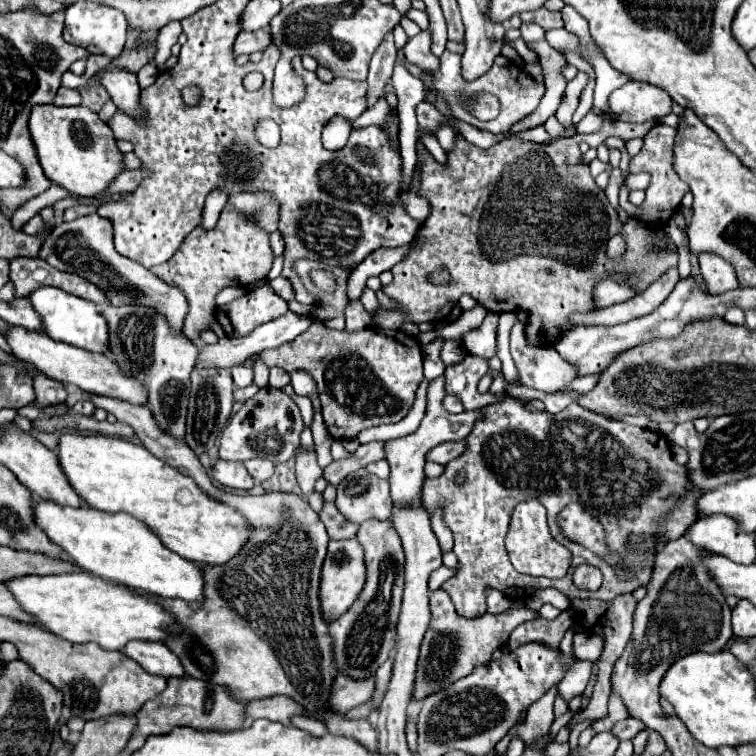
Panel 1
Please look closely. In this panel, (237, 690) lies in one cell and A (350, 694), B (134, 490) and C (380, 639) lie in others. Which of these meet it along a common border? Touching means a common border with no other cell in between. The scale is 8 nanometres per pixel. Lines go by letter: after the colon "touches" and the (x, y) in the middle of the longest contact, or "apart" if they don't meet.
A: touches (330, 698)
B: touches (209, 496)
C: touches (332, 648)

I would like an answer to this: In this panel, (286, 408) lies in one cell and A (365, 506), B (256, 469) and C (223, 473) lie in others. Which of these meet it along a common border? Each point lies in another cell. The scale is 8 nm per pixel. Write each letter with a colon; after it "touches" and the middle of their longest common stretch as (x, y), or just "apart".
A: apart
B: touches (261, 458)
C: touches (231, 460)

